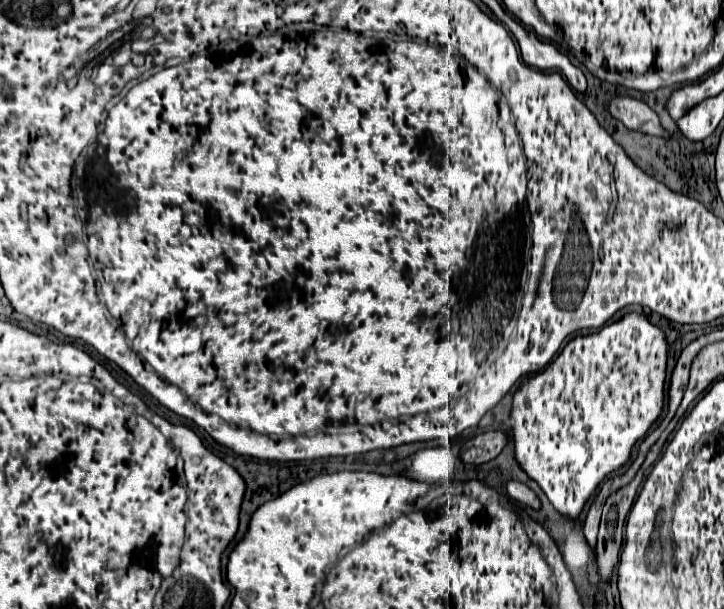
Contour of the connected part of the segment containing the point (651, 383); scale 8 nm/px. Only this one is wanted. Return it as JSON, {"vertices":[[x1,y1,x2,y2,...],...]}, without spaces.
{"vertices":[[628,313,620,321,604,325,598,333,578,335,568,341,542,373,524,379,516,389,510,409,514,457,522,471,540,485,560,515,578,519,598,485,630,461,634,445,658,421,666,399,666,359,666,333,652,325,644,313]]}

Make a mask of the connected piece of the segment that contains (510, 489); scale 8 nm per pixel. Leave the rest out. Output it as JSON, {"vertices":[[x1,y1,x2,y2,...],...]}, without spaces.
{"vertices":[[506,481,502,483,502,487,506,487,506,493,510,499,518,501,518,503,524,503,524,505,530,505,534,509,540,509,540,499,536,497,534,491,530,491,524,483,518,483,518,481]]}

